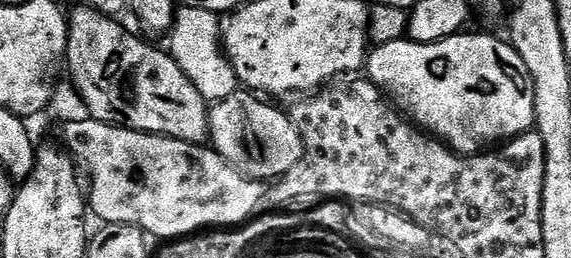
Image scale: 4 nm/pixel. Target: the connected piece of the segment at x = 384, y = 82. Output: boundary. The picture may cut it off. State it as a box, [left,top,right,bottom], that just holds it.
[365,35,535,156]

